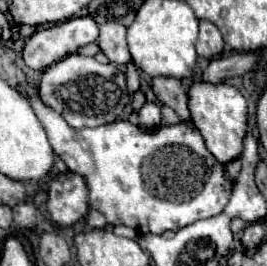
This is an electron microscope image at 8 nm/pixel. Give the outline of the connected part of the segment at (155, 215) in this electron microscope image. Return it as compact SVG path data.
M19 85L19 93L27 99L47 131L49 143L53 145L55 153L65 161L65 165L81 175L89 189L89 207L103 213L111 225L127 225L133 227L139 235L155 233L161 235L165 231L179 231L199 219L207 219L219 215L229 197L231 197L231 181L225 177L223 165L207 151L205 141L201 139L199 131L189 129L185 123L157 127L153 131L143 131L141 127L121 119L113 123L105 123L99 127L83 127L73 129L67 125L63 115L53 111L39 95L39 89L33 85Z

